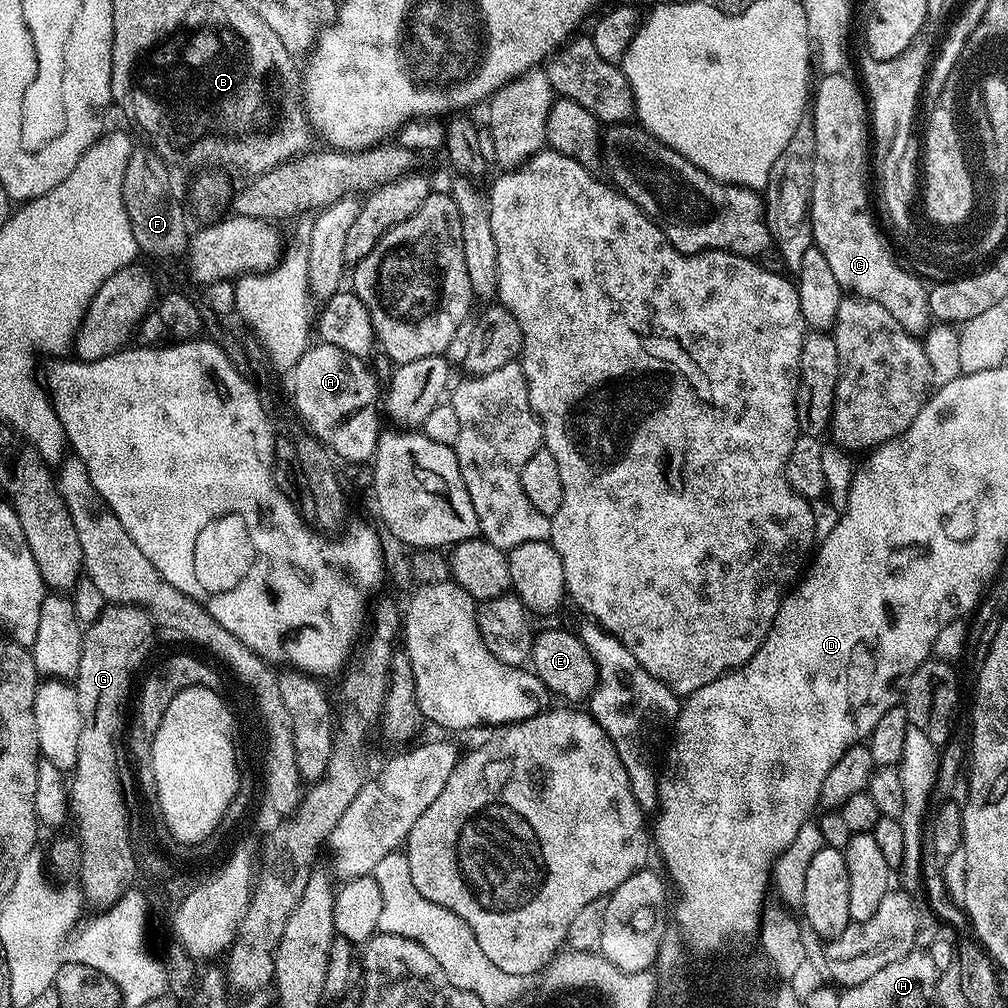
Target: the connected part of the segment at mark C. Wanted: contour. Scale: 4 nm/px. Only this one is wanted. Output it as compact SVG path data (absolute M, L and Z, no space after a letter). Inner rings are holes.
M843 72L821 75L810 96L810 123L814 130L812 243L822 250L841 290L878 302L878 306L898 318L898 326L920 338L930 327L928 288L918 277L900 268L868 209L868 180L864 171L870 168L870 124L866 119L865 93L849 76Z

